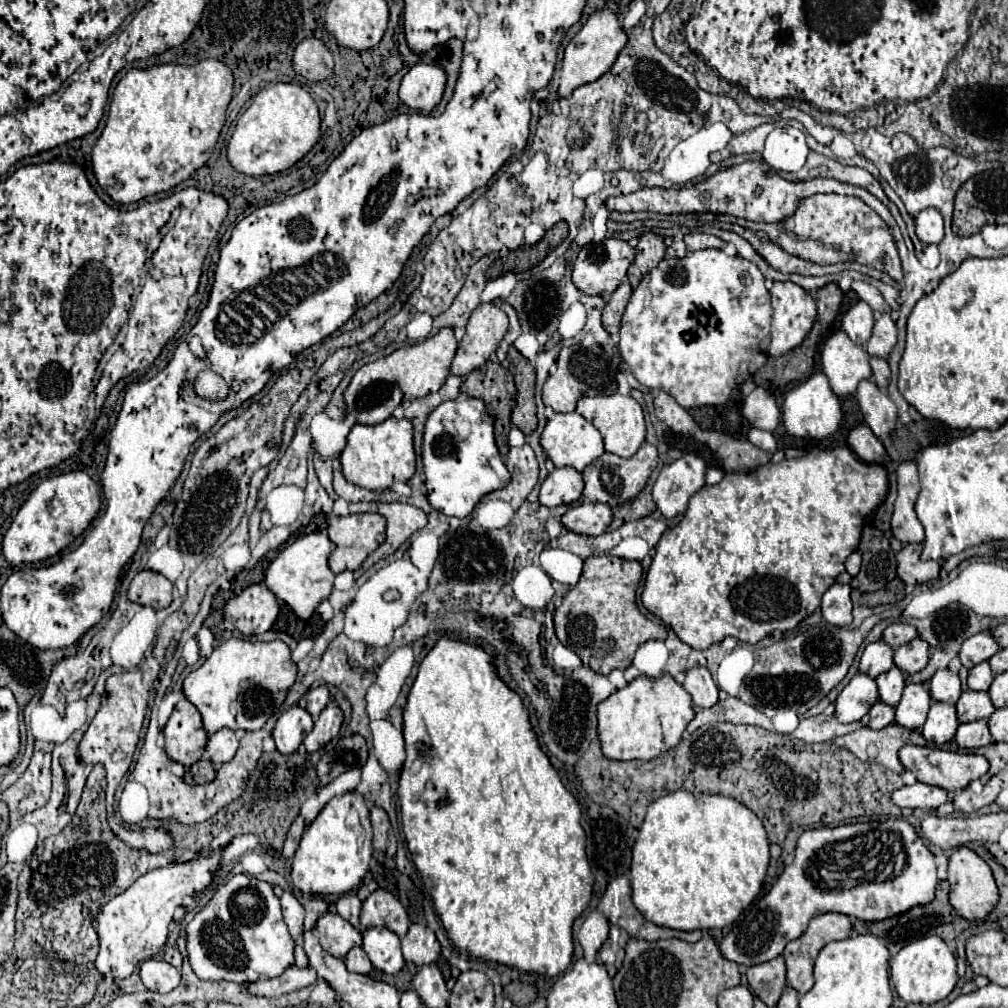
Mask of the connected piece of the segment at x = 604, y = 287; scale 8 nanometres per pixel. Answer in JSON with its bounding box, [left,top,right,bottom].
[572,238,634,296]

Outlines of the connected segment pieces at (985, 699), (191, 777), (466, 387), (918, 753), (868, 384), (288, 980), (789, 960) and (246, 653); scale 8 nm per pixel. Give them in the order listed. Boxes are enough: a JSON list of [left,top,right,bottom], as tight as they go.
[[956,690,996,722],[184,760,216,784],[460,362,516,456],[900,744,988,792],[856,380,896,438],[244,966,318,996],[782,914,852,994],[184,638,296,734]]

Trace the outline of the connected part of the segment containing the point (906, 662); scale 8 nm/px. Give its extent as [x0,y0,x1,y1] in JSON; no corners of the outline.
[894,638,930,674]

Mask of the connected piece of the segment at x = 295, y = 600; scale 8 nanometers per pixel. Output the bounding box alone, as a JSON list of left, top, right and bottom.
[266,532,336,620]

